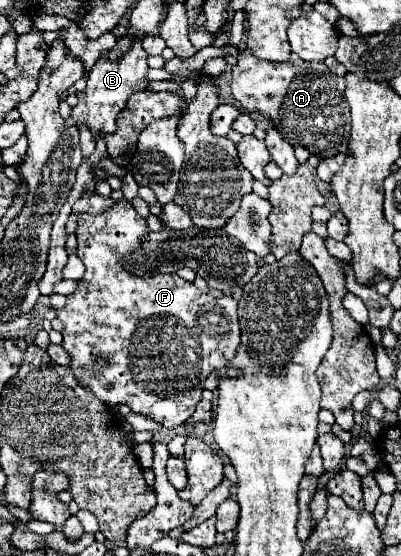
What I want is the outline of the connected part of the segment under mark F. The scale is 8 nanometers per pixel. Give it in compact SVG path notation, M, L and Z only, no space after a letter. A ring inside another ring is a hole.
M126 200L114 202L114 206L102 214L78 214L76 254L86 266L86 274L78 282L76 294L70 294L66 306L56 314L64 324L62 346L72 358L76 378L84 386L88 386L108 406L124 402L136 414L152 418L166 428L178 428L194 414L206 376L224 368L240 344L236 300L204 294L178 274L148 272L146 276L138 276L128 272L122 262L126 256L142 248L142 238L146 234L150 234L146 218L142 218ZM98 356L108 360L104 368L94 366Z

